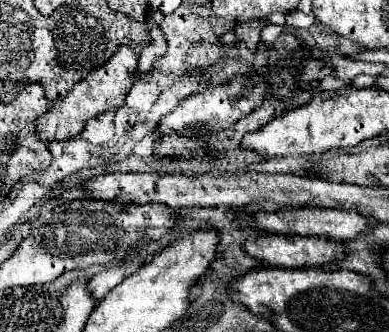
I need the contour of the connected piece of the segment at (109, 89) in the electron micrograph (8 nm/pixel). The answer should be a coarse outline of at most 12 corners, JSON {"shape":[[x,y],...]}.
{"shape":[[118,47],[36,123],[44,143],[80,135],[122,107],[138,53]]}

